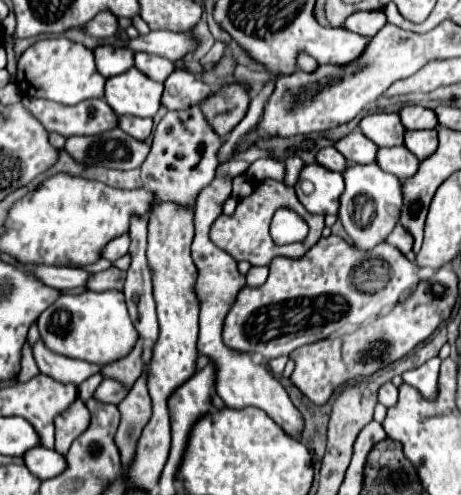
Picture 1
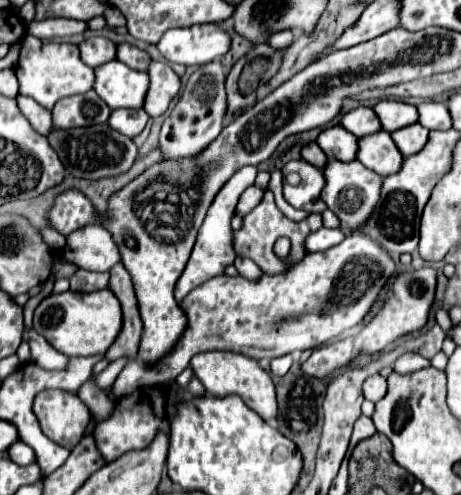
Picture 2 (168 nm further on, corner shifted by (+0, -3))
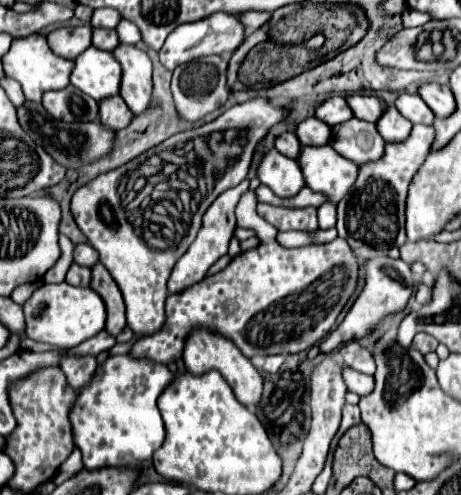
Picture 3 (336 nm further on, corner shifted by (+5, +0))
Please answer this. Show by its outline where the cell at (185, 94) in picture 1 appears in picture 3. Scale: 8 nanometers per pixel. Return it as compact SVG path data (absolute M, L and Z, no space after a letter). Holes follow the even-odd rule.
M128 44L116 46L112 56L122 66L120 98L124 98L128 108L138 116L152 100L152 62L144 50Z

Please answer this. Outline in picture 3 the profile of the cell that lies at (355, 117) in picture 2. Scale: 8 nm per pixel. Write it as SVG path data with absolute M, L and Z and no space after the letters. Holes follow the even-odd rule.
M332 96L332 98L324 100L322 104L318 104L314 114L318 120L326 122L328 126L340 124L340 122L346 122L352 118L352 110L348 110L348 104L340 96Z

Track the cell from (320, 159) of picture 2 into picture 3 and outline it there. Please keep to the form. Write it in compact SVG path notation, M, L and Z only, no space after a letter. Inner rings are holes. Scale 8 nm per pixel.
M284 132L284 134L280 134L280 136L276 138L276 142L274 142L274 148L276 148L280 154L288 156L288 158L296 158L296 154L300 154L300 142L298 142L298 138L296 138L294 132Z

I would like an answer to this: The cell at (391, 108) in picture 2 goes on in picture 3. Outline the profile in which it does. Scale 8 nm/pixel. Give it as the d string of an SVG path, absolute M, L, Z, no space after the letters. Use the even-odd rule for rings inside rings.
M346 96L346 102L354 114L354 118L358 120L366 120L366 122L376 122L376 118L380 118L380 110L384 110L384 102L378 100L376 96Z

